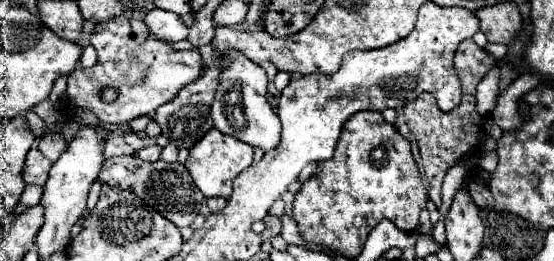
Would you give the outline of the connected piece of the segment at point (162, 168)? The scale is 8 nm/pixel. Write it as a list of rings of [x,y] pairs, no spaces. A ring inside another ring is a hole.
[[[135,155],[127,157],[109,157],[103,161],[101,171],[99,171],[99,181],[113,185],[113,187],[123,187],[123,189],[133,189],[147,205],[151,205],[155,211],[159,211],[165,219],[173,221],[177,227],[185,227],[191,225],[195,215],[199,213],[205,197],[201,195],[201,191],[197,189],[197,185],[193,183],[189,171],[185,169],[185,165],[181,163],[165,163],[165,161],[155,161],[155,163],[147,163],[137,159]]]

